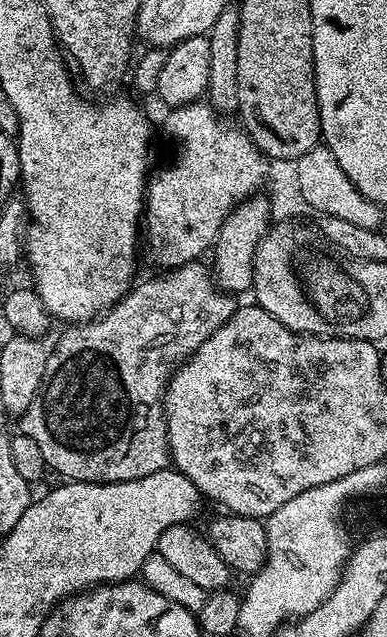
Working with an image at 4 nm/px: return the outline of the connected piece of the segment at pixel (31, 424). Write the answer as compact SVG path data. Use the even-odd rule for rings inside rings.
M202 261L187 262L166 272L159 272L156 278L147 278L143 283L132 285L126 296L116 306L110 306L97 318L89 322L77 322L66 327L67 330L50 347L45 364L45 376L41 380L41 388L33 402L18 419L18 429L25 436L30 436L37 444L41 456L45 456L47 470L56 470L60 479L68 482L124 482L125 480L141 480L141 476L149 476L153 472L168 469L171 462L171 452L167 449L167 425L163 415L163 392L167 388L167 379L171 377L176 365L188 358L194 350L209 338L209 336L231 319L237 309L237 302L230 294L224 294L218 286L210 269L203 267Z

